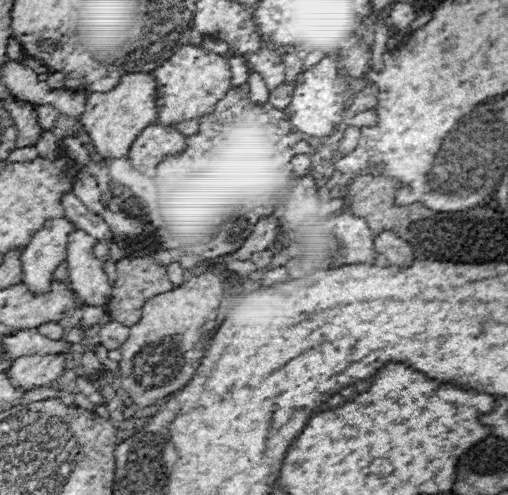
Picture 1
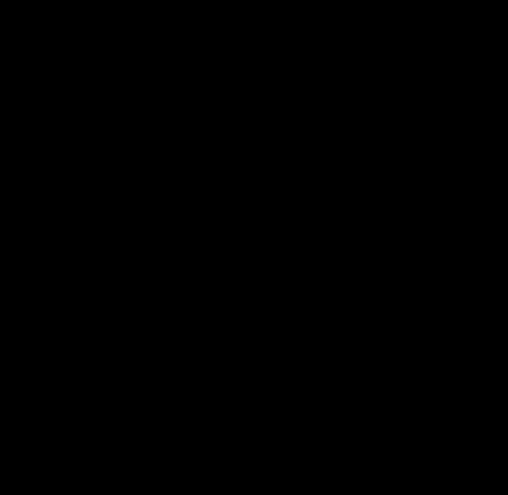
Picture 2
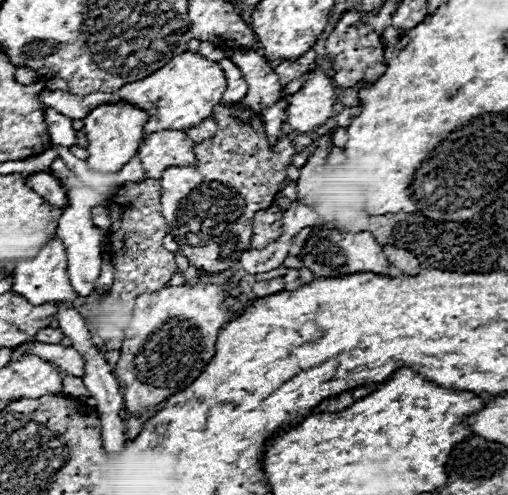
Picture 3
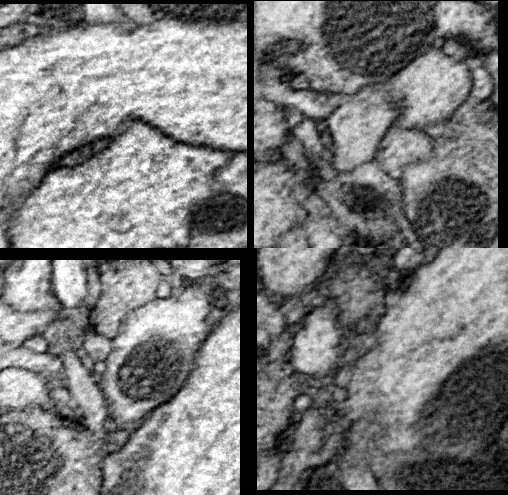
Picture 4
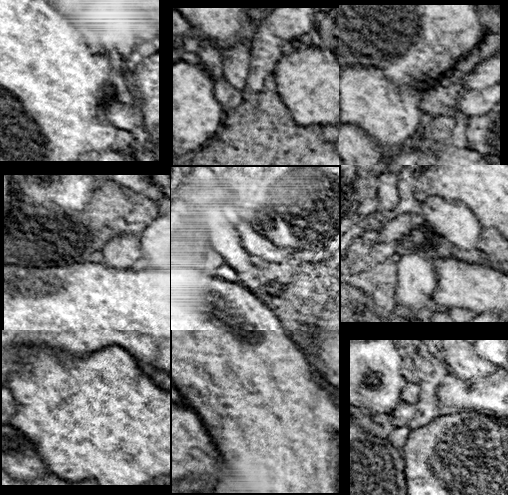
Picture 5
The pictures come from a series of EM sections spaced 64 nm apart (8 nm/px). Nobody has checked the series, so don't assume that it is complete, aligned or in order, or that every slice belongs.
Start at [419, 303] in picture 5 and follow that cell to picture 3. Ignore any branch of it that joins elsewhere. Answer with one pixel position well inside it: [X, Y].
[81, 240]

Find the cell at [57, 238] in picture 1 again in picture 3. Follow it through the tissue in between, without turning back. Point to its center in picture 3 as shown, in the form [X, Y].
[43, 279]

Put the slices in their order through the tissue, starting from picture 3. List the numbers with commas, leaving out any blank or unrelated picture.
3, 4, 1, 5

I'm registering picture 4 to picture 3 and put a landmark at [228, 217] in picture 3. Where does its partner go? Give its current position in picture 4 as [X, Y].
[472, 218]

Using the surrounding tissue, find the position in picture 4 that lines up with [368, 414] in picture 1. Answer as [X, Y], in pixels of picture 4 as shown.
[106, 170]

